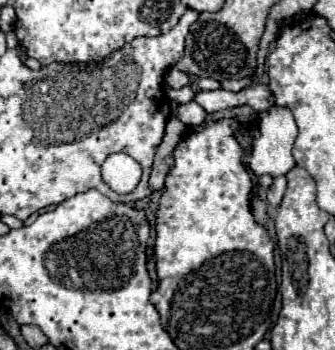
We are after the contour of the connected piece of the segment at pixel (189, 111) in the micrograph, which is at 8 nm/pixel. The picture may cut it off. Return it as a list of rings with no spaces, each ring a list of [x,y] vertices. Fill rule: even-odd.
[[[192,100],[192,102],[188,102],[188,104],[178,106],[178,110],[174,112],[174,116],[176,116],[178,120],[182,120],[186,126],[198,128],[198,126],[202,126],[202,122],[206,122],[206,116],[208,116],[208,114]]]

